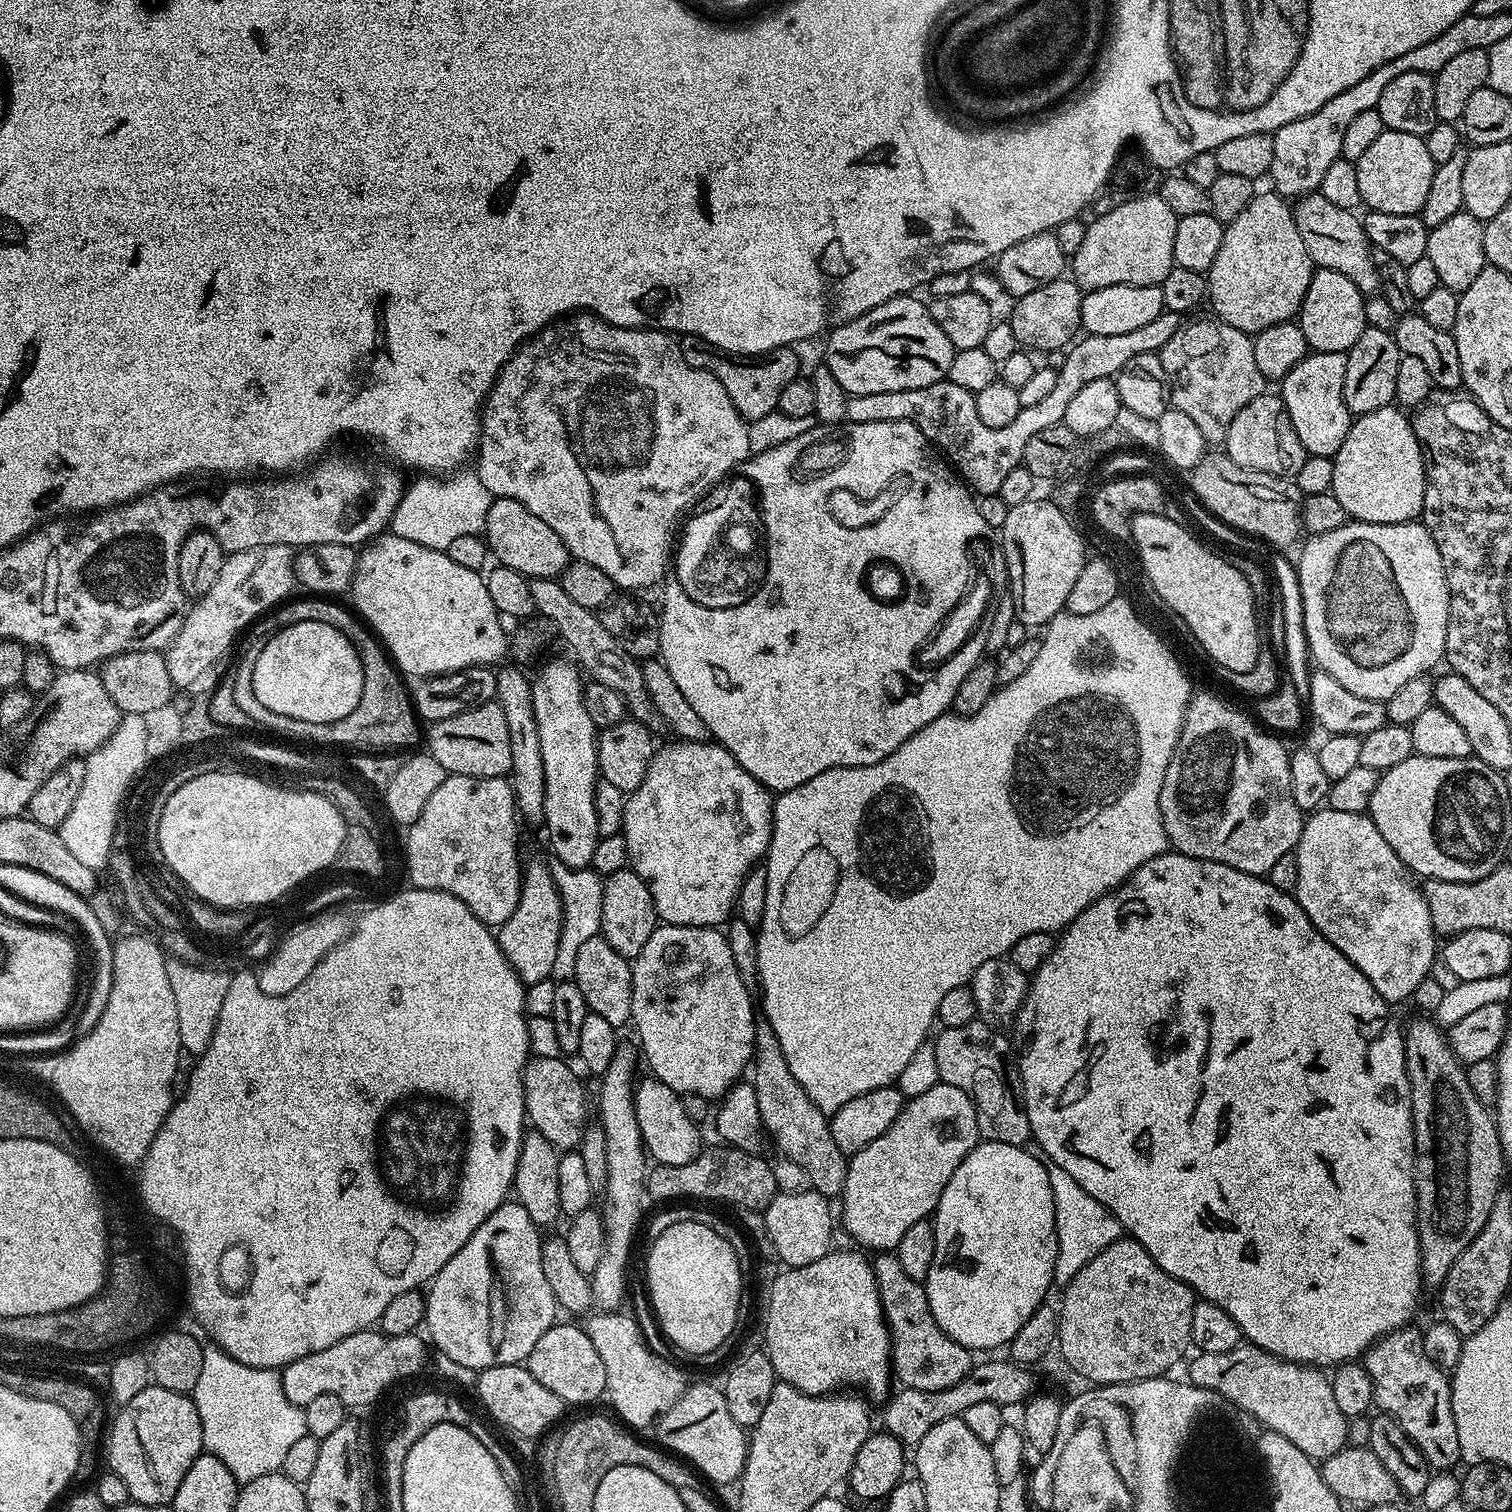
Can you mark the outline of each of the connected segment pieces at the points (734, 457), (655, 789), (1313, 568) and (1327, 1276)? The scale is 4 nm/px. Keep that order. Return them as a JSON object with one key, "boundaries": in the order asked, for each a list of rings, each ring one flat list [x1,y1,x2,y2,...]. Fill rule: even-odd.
{"boundaries":[[[581,311,579,314,569,314,553,320,531,340,521,344,516,353,504,363,488,397,484,399,480,413,480,443,474,460,474,471,492,497,522,502,522,506,526,506,530,514,542,518,542,522,546,522,546,526,550,526,550,530,554,530,554,534,562,538,575,559,590,562,590,566,598,566,598,570,609,576,617,589,648,588,651,584,659,585,669,575,670,561,674,556,674,541,685,519,684,511,707,488,714,487,731,468,739,469,749,459,748,426,749,421,743,420,734,402,730,402,726,386,722,386,722,382,718,382,714,374,690,366,690,362,682,358,679,343,669,333,659,328,614,326,600,316]],[[677,739,676,744,668,744,665,748,657,747,652,753,652,761,648,767,646,778,638,790,634,790,624,802,624,819,622,834,626,838,626,850,628,851,628,863,633,872,637,872,648,884,652,895,652,901,656,907,656,915,663,923,677,924,678,926,698,926,699,928,715,928,723,925,733,915,737,907,742,884,748,877,748,873,757,867,767,857,770,838,772,837,772,805,773,793,765,788,754,774,742,770,742,766,720,744,703,740]],[[1349,522,1338,530,1330,530,1326,534,1308,536,1303,541,1304,549,1300,552,1298,571,1301,584,1302,606,1305,608,1305,636,1308,639,1308,651,1319,671,1330,674,1334,682,1342,682,1350,694,1358,694,1358,698,1388,701,1410,678,1418,678,1431,673,1436,663,1444,660,1446,646,1446,626,1448,625,1448,583,1446,570,1442,566,1442,554,1438,554,1438,546,1434,546,1434,538,1421,522,1406,524,1361,524]],[[1175,850,1163,852,1158,858,1150,858,1150,862,1138,866,1132,877,1119,884,1113,892,1107,892,1089,908,1082,910,1082,914,1078,914,1078,918,1074,918,1074,922,1059,933,1050,958,1046,958,1046,962,1042,962,1042,966,1031,973,1028,994,1018,1017,1021,1030,1032,1035,1025,1042,1024,1049,1018,1052,1031,1139,1037,1140,1041,1148,1039,1151,1051,1163,1062,1166,1062,1170,1066,1170,1066,1174,1070,1174,1070,1178,1074,1178,1074,1182,1078,1182,1078,1186,1090,1194,1090,1198,1098,1198,1098,1202,1102,1202,1102,1206,1106,1206,1106,1210,1118,1218,1121,1229,1131,1239,1138,1241,1148,1251,1150,1258,1154,1258,1154,1262,1166,1270,1166,1274,1181,1280,1199,1299,1222,1306,1222,1310,1226,1310,1226,1314,1238,1322,1241,1337,1247,1343,1264,1348,1281,1360,1288,1360,1292,1364,1310,1364,1321,1370,1332,1370,1339,1365,1359,1361,1369,1348,1385,1336,1413,1323,1412,1315,1420,1304,1422,1289,1420,1243,1416,1229,1416,1139,1412,1129,1412,1099,1404,1061,1402,1024,1392,1017,1389,1006,1389,1001,1381,1000,1378,990,1370,986,1366,974,1362,974,1362,970,1351,964,1337,948,1329,945,1328,939,1313,926,1293,893,1278,890,1278,886,1271,884,1265,877,1234,870,1234,866,1226,866,1222,862,1190,858]]]}

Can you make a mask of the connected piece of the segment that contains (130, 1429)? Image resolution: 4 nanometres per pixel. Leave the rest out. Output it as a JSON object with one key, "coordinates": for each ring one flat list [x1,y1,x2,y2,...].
{"coordinates":[[149,1386,119,1409,108,1432,107,1467,126,1482,129,1497,137,1504,171,1505,186,1470,205,1451,202,1422,191,1395]]}

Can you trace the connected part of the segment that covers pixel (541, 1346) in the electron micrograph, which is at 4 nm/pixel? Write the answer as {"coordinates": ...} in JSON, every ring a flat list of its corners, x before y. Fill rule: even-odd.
{"coordinates":[[557,1322,552,1325,542,1338,538,1338,538,1346,530,1350,526,1366,546,1390,554,1390,565,1405,588,1404,605,1395,606,1370,602,1366,602,1358,598,1358,598,1350,594,1350,594,1342,586,1338,583,1327]]}

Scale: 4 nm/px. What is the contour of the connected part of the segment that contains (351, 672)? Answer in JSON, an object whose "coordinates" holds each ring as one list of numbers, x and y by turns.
{"coordinates":[[307,620,286,626,281,632,269,636,256,655,252,685,258,702,274,714,302,722,334,722,345,718,358,706,364,689,364,667,360,664,356,647,337,628,326,626,326,622]]}

